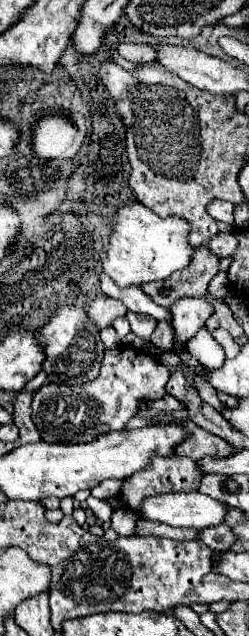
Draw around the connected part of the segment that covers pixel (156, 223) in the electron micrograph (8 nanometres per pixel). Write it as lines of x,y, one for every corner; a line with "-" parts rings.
134,203
116,213
110,243
106,245
104,273
110,275
118,287
140,287
150,281
164,281
174,271
190,265
194,247
188,243
190,223
180,217
158,217
148,207

